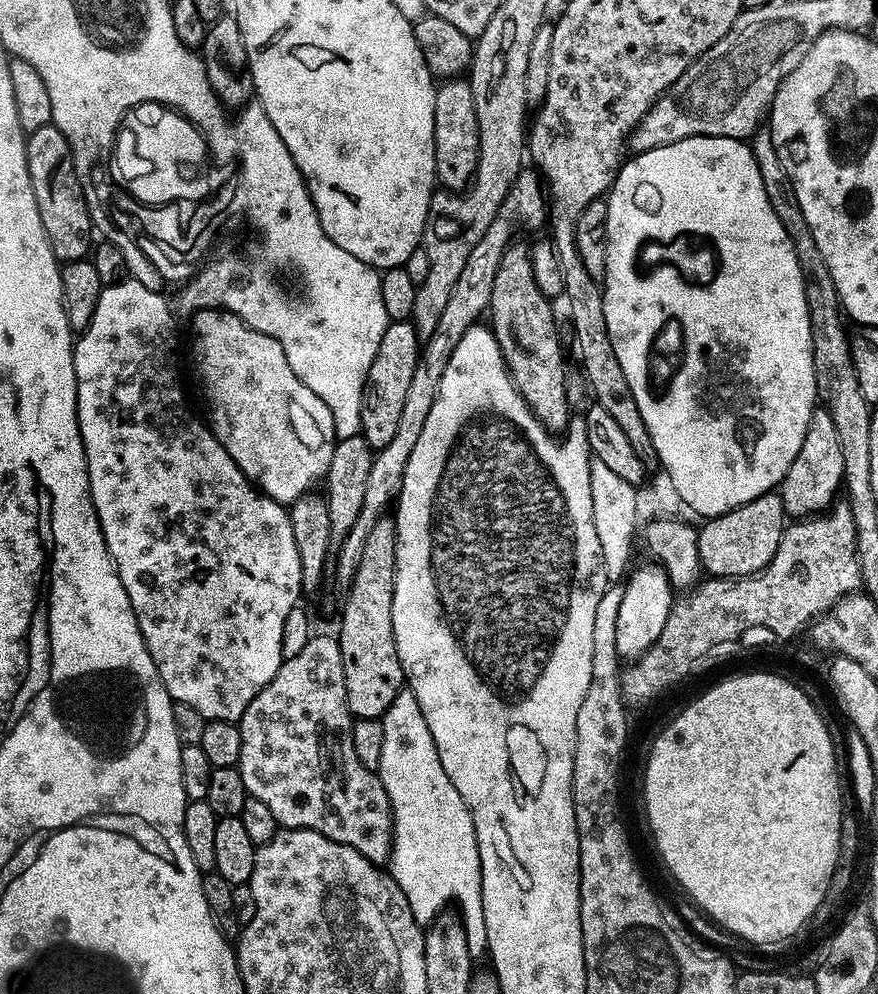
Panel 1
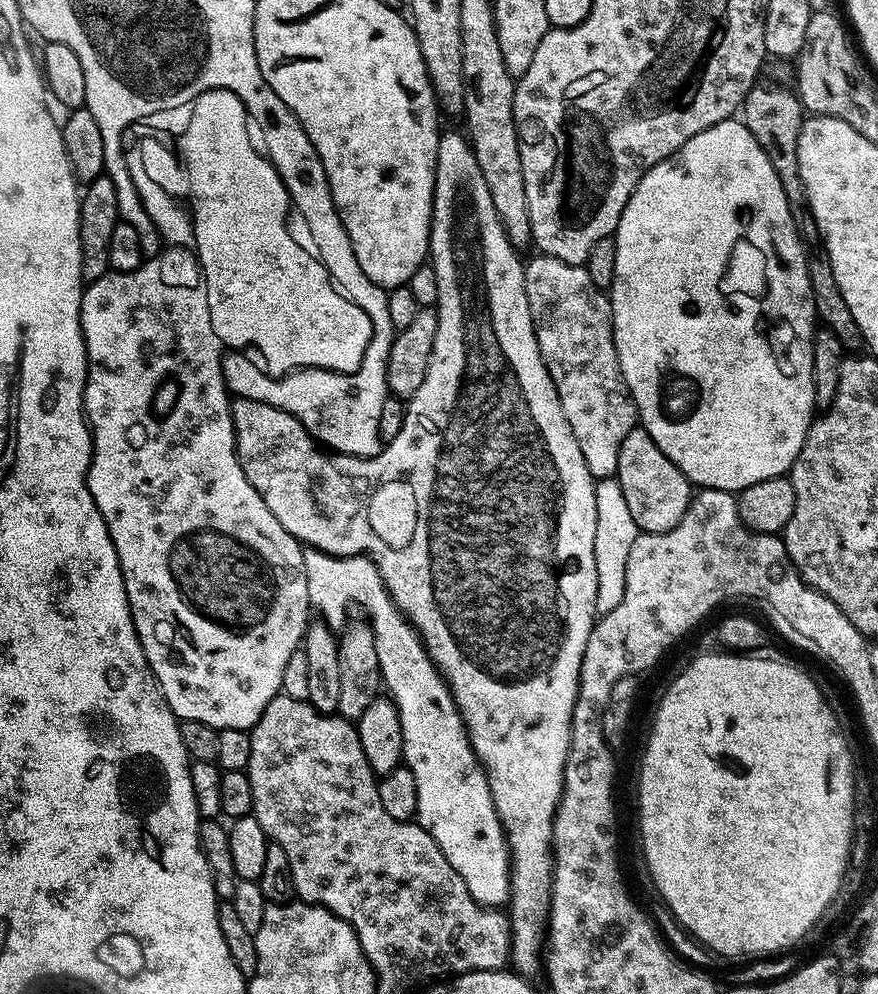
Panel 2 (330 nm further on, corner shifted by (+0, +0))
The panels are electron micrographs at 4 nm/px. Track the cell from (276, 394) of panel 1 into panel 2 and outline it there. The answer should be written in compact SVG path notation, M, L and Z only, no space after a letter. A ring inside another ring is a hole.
M445 131L438 142L436 181L434 182L434 198L432 199L432 238L430 241L430 263L434 274L438 274L438 298L434 305L436 317L438 318L438 334L434 334L434 350L430 354L430 366L426 370L426 382L422 382L422 386L418 386L418 394L414 394L411 400L407 401L402 430L395 438L383 445L381 455L370 456L359 461L359 471L363 473L365 478L372 482L372 494L374 494L376 502L374 502L374 506L370 510L360 512L356 516L350 510L348 512L332 512L332 510L328 510L330 496L337 496L338 494L338 486L336 486L337 457L331 451L321 447L318 441L308 433L306 426L302 426L302 422L298 422L298 418L294 418L294 414L290 414L278 406L270 406L266 402L258 402L257 400L251 400L242 396L232 400L232 421L234 422L234 430L236 431L236 453L238 454L238 462L242 466L242 474L246 474L250 486L254 486L254 490L258 490L258 494L262 494L262 502L266 502L270 514L274 514L274 518L278 518L278 522L282 522L282 530L286 530L294 539L299 540L301 545L317 548L318 551L325 552L331 556L341 554L365 555L368 559L373 560L376 568L380 571L380 577L384 580L384 585L387 586L388 592L392 596L392 601L400 607L401 612L412 623L412 627L416 629L416 633L420 635L421 642L424 643L425 650L428 651L428 656L434 662L434 666L439 670L440 675L444 677L444 680L448 684L448 689L452 691L456 709L460 712L468 735L472 738L472 748L480 760L480 765L488 773L488 785L490 786L490 794L494 802L494 810L498 814L500 825L504 828L504 835L508 838L508 855L512 858L512 895L510 903L506 908L506 915L512 925L512 954L510 964L519 975L525 978L532 978L532 975L536 971L539 973L542 968L542 949L546 944L546 929L548 926L548 901L552 899L552 866L554 863L552 859L552 831L554 830L556 811L560 805L560 795L564 789L564 767L566 766L566 754L570 750L570 722L572 721L574 702L578 698L582 654L586 650L586 642L590 638L593 623L598 616L596 598L600 595L600 587L598 586L598 570L594 566L594 530L598 530L596 480L586 466L586 458L582 458L582 450L578 450L578 438L574 438L574 430L570 430L570 422L566 422L566 414L562 414L562 404L558 402L558 390L554 390L554 382L550 378L550 374L546 370L546 362L538 350L538 338L532 325L530 302L526 298L526 290L524 289L525 261L523 259L520 260L520 256L521 253L506 238L504 227L498 218L498 210L494 210L494 202L490 199L490 189L486 186L486 178L482 174L482 169L478 167L478 158L474 158L471 140L468 139L463 131Z

